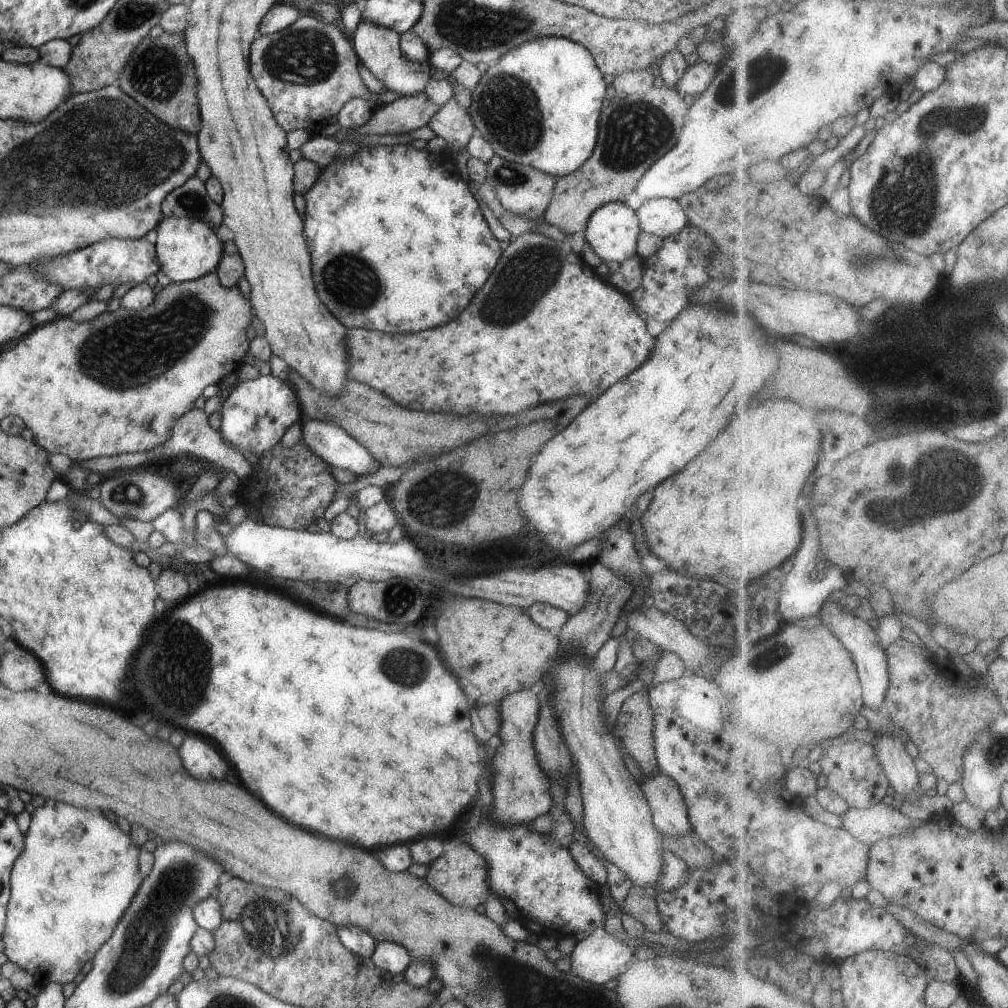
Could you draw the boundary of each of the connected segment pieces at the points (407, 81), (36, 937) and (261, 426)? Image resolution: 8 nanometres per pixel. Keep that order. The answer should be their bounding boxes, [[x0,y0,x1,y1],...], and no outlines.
[[350,19,431,97],[1,800,142,988],[220,375,303,453]]

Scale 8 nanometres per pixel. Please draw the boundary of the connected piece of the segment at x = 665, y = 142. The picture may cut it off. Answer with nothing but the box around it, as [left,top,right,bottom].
[543,85,689,235]

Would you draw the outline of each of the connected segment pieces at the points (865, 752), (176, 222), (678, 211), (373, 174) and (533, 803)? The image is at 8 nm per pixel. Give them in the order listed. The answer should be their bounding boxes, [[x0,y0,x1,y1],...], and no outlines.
[[819,735,893,809],[155,217,223,283],[635,199,688,238],[303,143,502,334],[490,686,555,825]]

